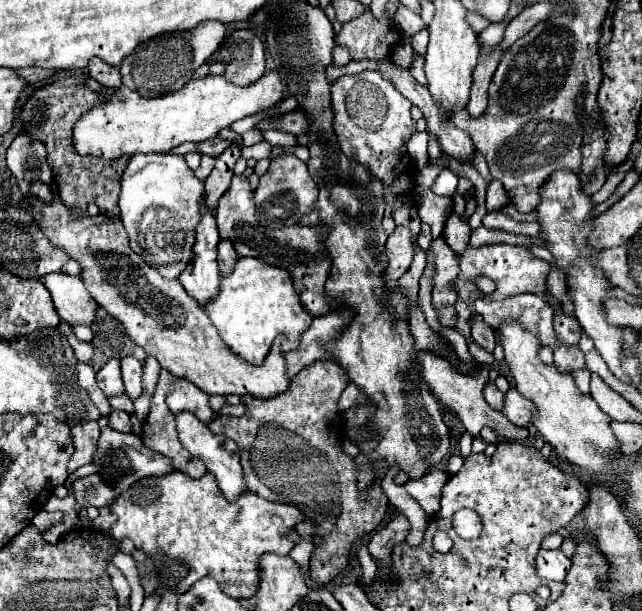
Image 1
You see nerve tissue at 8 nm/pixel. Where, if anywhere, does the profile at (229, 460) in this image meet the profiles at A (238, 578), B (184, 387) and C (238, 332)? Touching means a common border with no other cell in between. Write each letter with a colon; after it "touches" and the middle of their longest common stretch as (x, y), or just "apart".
A: touches (221, 491)
B: touches (192, 414)
C: apart

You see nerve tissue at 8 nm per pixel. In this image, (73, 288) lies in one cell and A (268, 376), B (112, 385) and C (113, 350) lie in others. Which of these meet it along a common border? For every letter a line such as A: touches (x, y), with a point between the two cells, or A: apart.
A: touches (89, 292)
B: apart
C: touches (94, 317)

